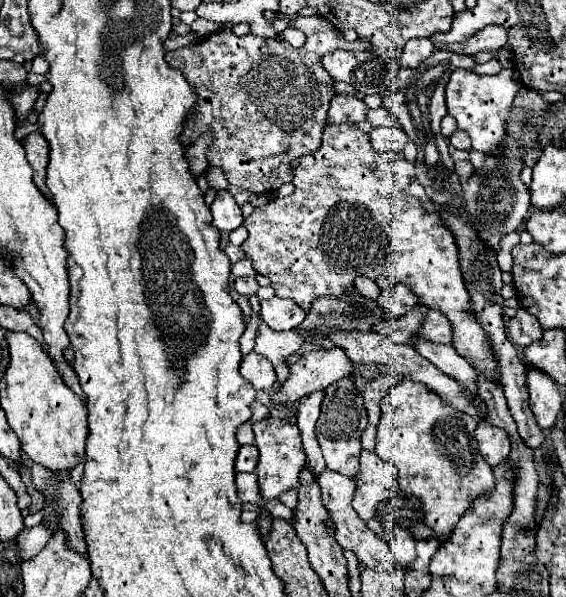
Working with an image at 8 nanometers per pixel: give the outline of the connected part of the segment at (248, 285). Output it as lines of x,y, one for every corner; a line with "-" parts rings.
237,278
235,280
235,290
243,296
253,296
259,290
259,284
255,278

